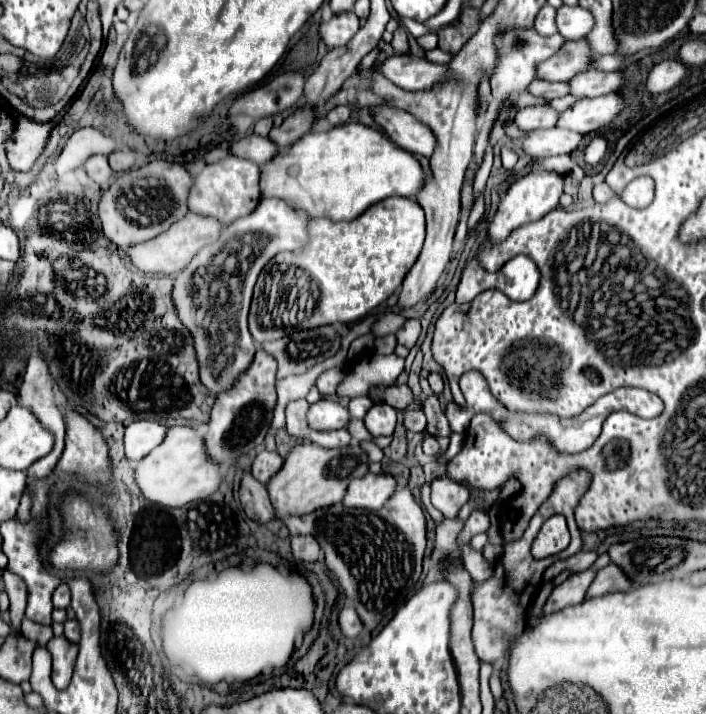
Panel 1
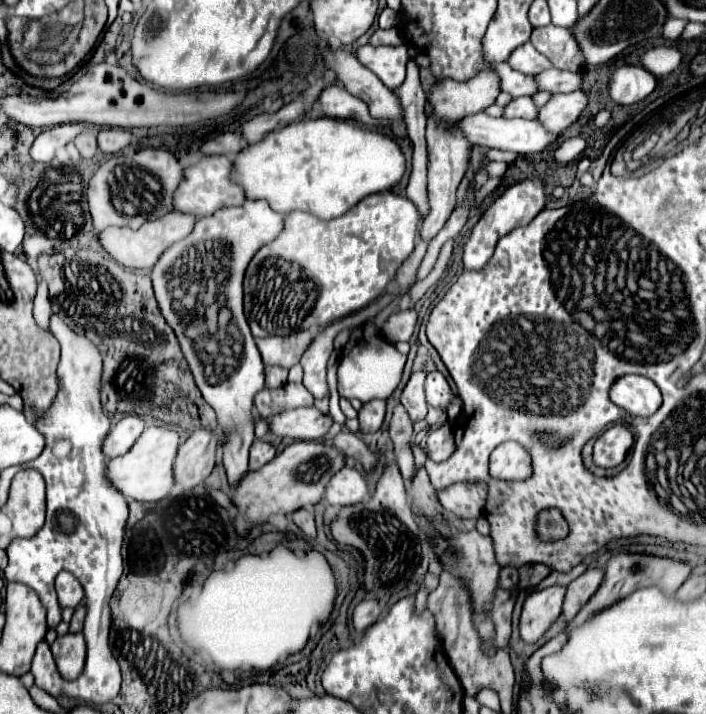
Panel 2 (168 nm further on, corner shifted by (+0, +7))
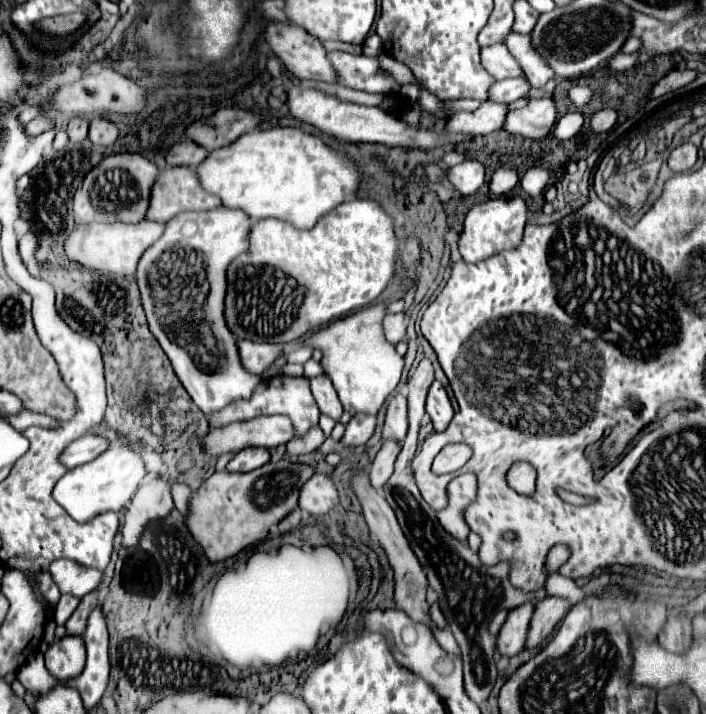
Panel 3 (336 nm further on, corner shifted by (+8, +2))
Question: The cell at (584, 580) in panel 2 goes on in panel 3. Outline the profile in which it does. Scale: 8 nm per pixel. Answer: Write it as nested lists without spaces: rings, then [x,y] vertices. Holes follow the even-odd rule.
[[[548,596],[534,604],[534,618],[530,620],[530,636],[526,640],[526,650],[536,648],[542,640],[550,636],[550,632],[556,628],[556,624],[566,616],[566,610],[570,608],[570,602],[558,596]]]

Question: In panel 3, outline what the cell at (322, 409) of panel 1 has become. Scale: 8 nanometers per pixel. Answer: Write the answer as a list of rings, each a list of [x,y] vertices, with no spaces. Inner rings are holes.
[[[258,416],[246,422],[234,422],[224,428],[212,428],[200,446],[210,456],[222,456],[228,452],[240,452],[250,446],[274,448],[286,444],[294,436],[290,420],[286,416]]]

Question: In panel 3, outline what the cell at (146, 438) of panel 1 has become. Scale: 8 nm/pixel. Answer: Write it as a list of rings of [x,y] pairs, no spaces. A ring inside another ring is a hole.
[[[84,434],[82,438],[78,438],[78,442],[70,444],[66,448],[66,452],[60,454],[58,460],[70,470],[70,468],[76,468],[80,464],[86,464],[86,462],[98,458],[108,446],[110,444],[104,438],[100,438],[96,434]]]

